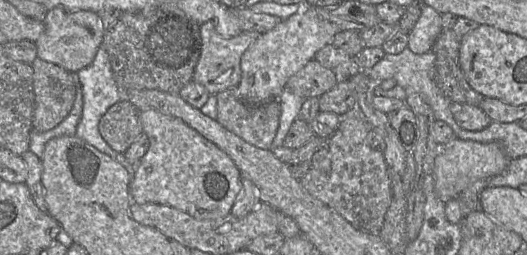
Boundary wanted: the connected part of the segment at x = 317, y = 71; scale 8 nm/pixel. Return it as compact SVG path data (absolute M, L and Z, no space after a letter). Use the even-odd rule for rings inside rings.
M315 58L291 76L285 87L304 98L320 97L338 83L334 72Z

